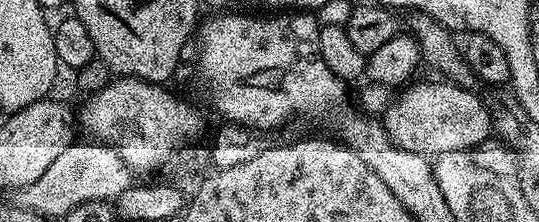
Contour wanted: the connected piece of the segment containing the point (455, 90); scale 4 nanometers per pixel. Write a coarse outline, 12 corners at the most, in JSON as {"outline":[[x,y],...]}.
{"outline":[[412,83],[382,113],[401,150],[438,158],[492,135],[467,86]]}

